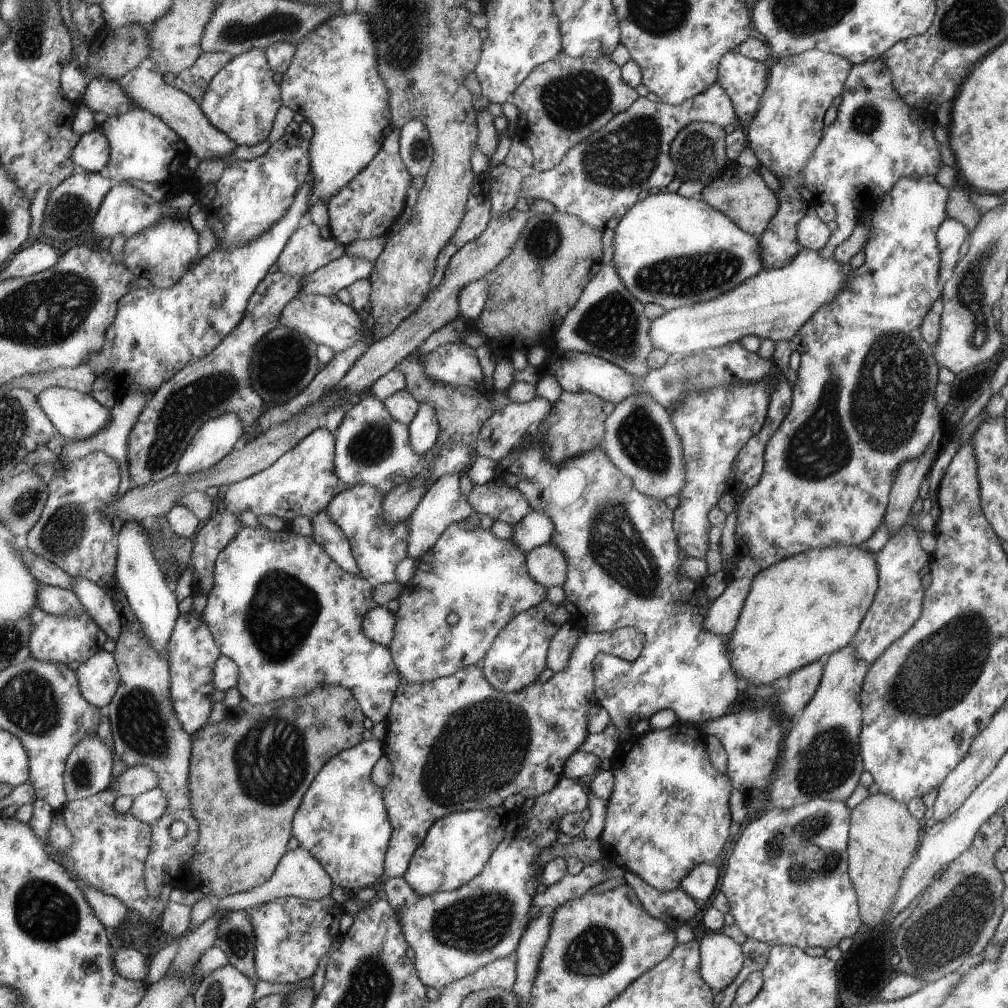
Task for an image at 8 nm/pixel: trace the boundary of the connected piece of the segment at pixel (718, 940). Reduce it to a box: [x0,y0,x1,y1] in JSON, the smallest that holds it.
[701,932,744,992]

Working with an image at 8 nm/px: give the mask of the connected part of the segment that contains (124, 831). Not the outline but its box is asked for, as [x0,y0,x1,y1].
[50,789,165,926]

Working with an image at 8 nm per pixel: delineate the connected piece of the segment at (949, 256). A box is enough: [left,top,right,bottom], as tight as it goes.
[937,217,970,266]

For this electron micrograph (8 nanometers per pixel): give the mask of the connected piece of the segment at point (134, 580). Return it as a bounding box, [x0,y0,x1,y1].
[115,521,180,655]

